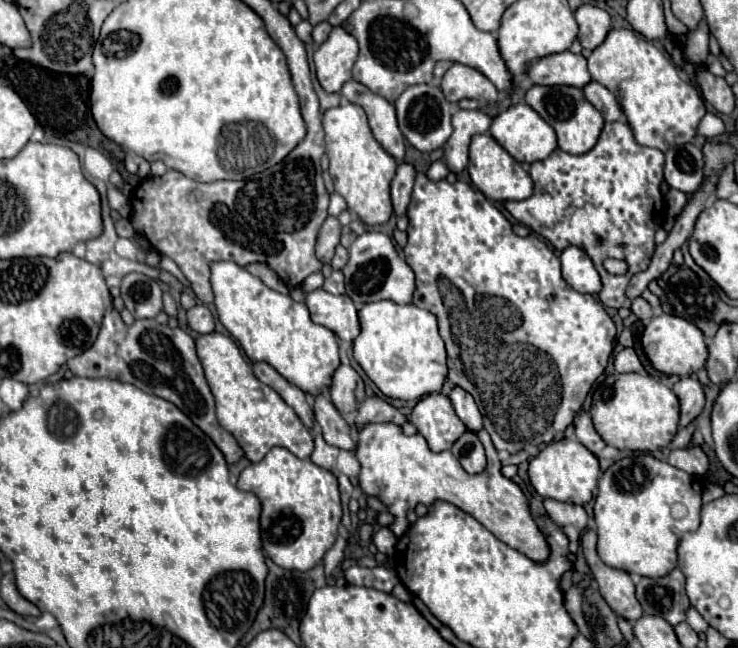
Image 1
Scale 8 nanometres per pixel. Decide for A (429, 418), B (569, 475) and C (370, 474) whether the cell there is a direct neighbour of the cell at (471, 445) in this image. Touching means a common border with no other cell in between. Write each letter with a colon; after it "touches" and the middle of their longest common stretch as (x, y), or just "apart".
A: touches (457, 439)
B: apart
C: touches (461, 464)

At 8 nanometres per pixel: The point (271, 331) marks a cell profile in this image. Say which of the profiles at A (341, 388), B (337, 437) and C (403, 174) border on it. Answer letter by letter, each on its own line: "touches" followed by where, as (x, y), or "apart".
A: touches (332, 375)
B: touches (321, 393)
C: apart

